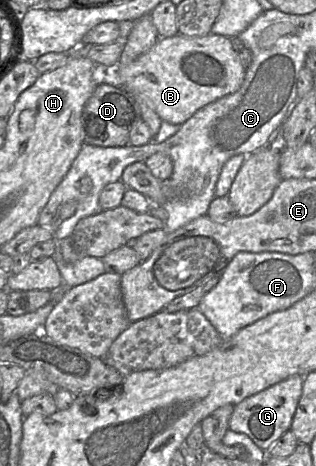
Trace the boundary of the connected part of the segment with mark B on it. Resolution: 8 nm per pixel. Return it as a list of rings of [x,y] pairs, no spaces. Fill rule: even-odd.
[[[209,33],[188,37],[175,34],[158,38],[156,44],[127,66],[117,69],[119,85],[132,94],[145,97],[162,121],[181,125],[196,111],[217,99],[236,92],[245,78],[241,64],[228,37]]]

